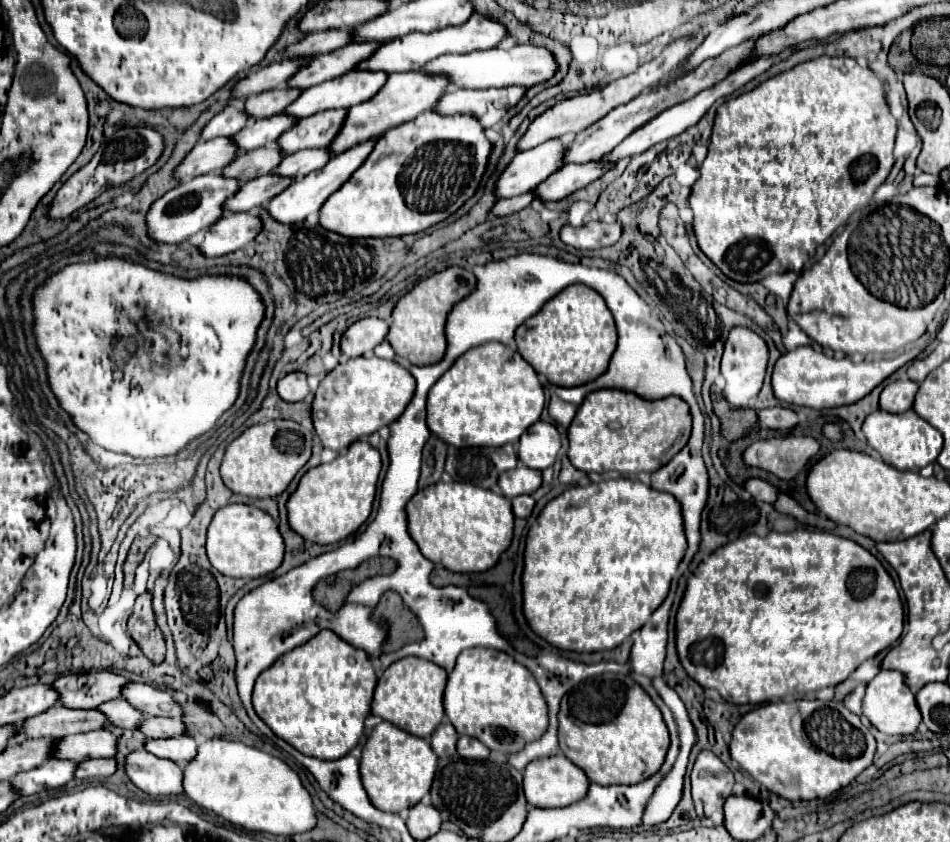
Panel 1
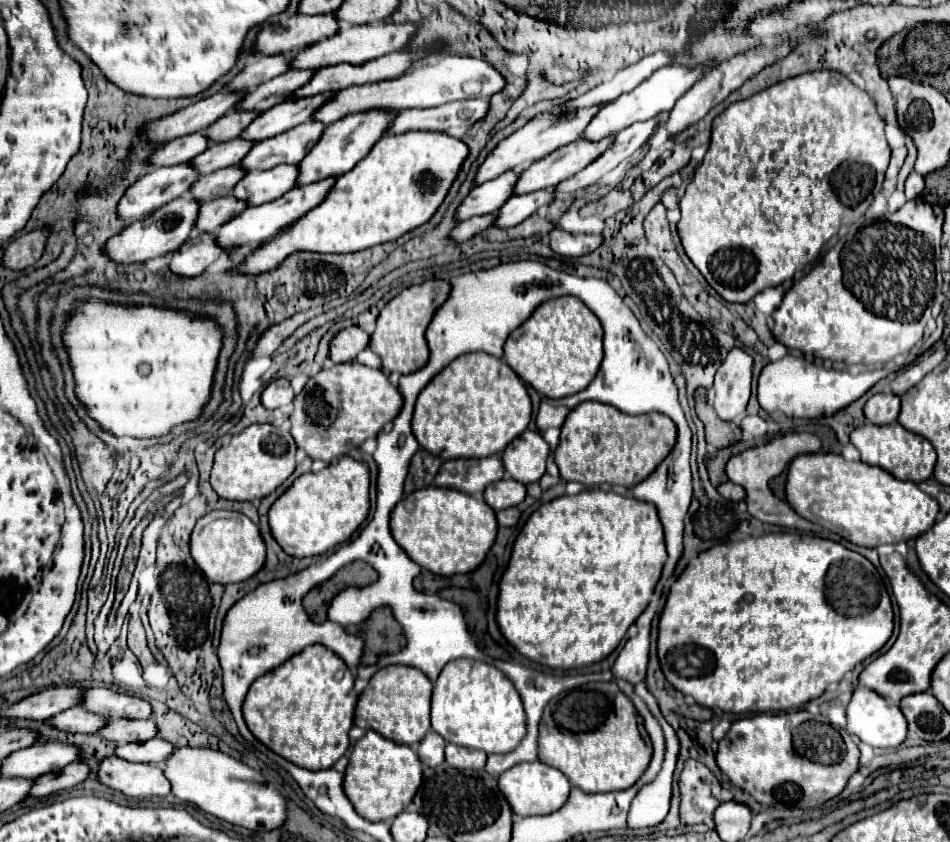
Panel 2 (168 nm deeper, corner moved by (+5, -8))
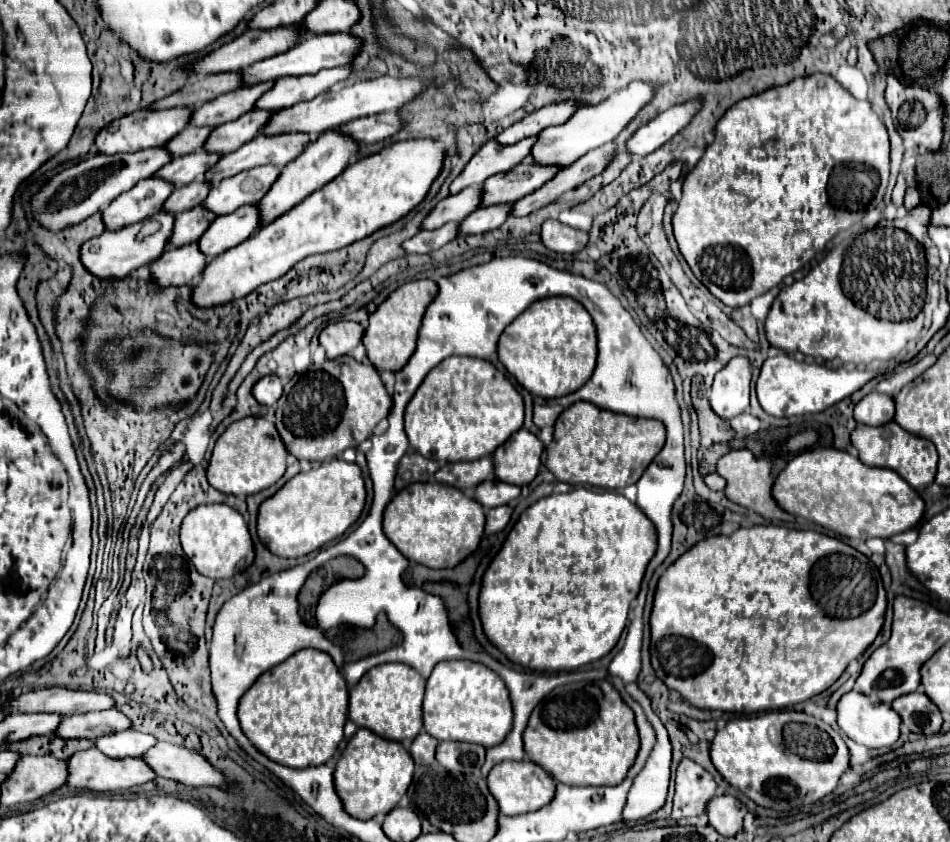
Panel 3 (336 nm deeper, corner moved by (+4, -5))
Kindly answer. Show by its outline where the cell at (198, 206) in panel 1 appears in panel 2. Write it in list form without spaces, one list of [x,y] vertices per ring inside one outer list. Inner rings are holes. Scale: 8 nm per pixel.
[[[189,195],[177,197],[169,203],[165,203],[163,207],[159,207],[157,211],[133,221],[119,235],[111,237],[105,245],[105,253],[117,263],[143,263],[153,257],[173,253],[189,239],[189,233],[193,231],[197,215],[199,215],[199,207],[201,207],[201,203],[197,199],[193,201],[193,197],[189,197]]]

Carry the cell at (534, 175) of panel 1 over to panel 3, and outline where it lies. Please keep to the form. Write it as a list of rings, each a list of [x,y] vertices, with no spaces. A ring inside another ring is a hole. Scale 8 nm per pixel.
[[[464,188],[462,192],[440,200],[422,220],[420,230],[434,230],[444,226],[446,222],[460,222],[460,218],[468,216],[478,206],[480,206],[480,188]]]

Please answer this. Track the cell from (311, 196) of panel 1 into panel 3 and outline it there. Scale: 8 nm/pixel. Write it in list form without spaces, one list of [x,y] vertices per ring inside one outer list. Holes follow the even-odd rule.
[[[240,206],[232,214],[216,216],[212,226],[198,240],[200,252],[206,260],[216,258],[218,254],[244,242],[254,230],[260,228],[260,216],[254,206]]]

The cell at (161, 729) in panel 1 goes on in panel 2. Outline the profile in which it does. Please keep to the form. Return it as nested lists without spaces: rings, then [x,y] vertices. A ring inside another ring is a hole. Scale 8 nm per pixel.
[[[119,719],[119,721],[109,721],[107,729],[99,733],[101,737],[107,737],[109,741],[115,741],[119,745],[125,743],[143,743],[153,737],[157,737],[159,729],[153,719]]]

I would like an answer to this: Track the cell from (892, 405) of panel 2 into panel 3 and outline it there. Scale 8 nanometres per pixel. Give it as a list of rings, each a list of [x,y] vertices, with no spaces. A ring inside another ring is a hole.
[[[870,392],[854,408],[854,420],[858,424],[882,426],[892,418],[894,418],[894,400],[880,392]]]

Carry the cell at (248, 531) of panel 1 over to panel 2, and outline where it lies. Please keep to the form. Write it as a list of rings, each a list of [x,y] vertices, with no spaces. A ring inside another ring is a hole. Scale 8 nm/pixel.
[[[211,511],[201,517],[191,533],[191,555],[203,573],[221,585],[241,583],[263,569],[267,551],[259,527],[237,511]]]

